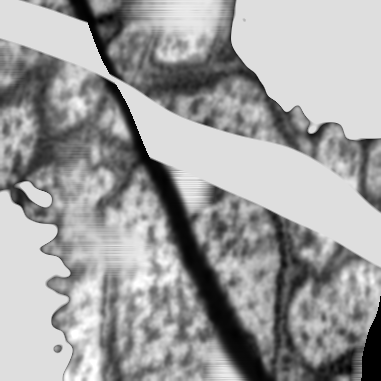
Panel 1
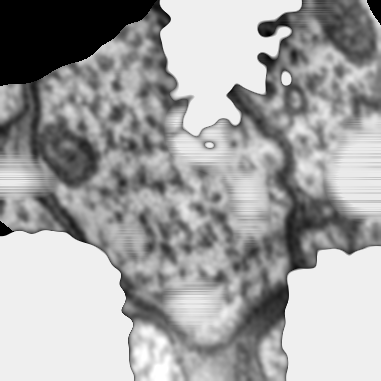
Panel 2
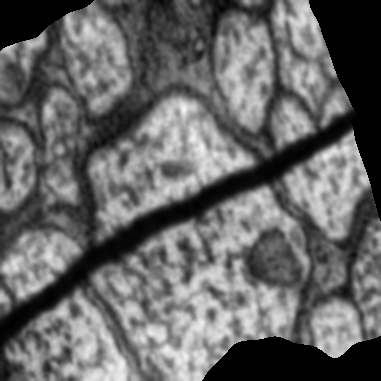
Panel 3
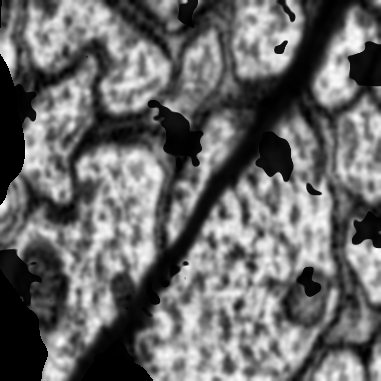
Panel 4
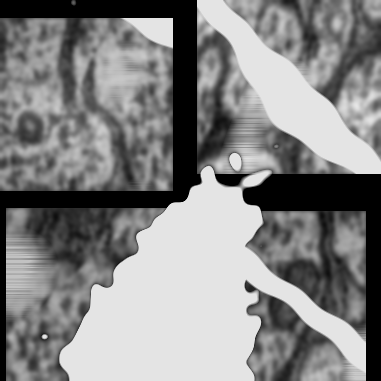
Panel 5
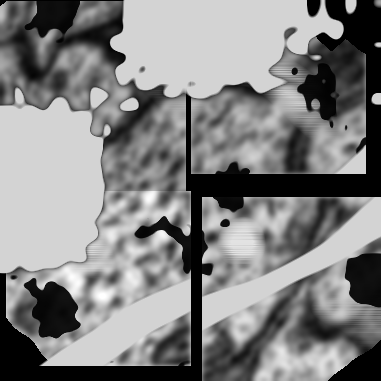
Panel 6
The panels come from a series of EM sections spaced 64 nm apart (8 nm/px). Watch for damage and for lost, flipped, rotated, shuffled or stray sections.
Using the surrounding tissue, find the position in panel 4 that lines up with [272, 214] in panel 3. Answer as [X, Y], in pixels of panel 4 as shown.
[325, 259]

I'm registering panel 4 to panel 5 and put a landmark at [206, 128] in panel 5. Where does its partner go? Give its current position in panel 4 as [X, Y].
[87, 119]

